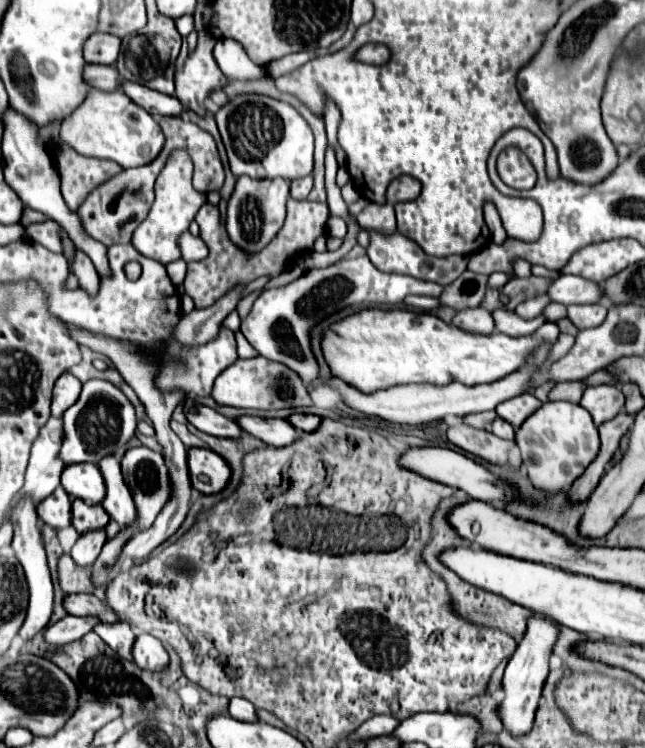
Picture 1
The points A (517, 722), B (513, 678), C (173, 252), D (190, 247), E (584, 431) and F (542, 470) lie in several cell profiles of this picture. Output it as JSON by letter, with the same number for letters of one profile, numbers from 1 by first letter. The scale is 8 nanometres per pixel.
{"A":1,"B":1,"C":2,"D":3,"E":4,"F":4}

